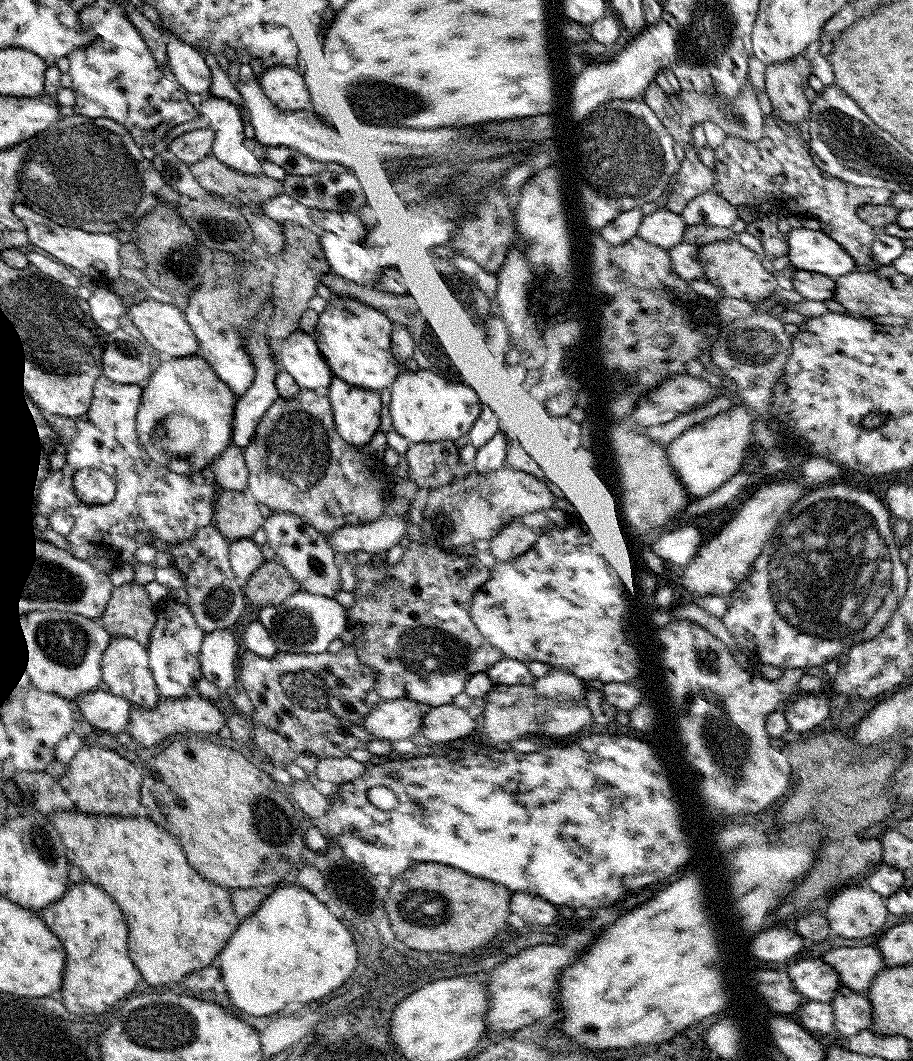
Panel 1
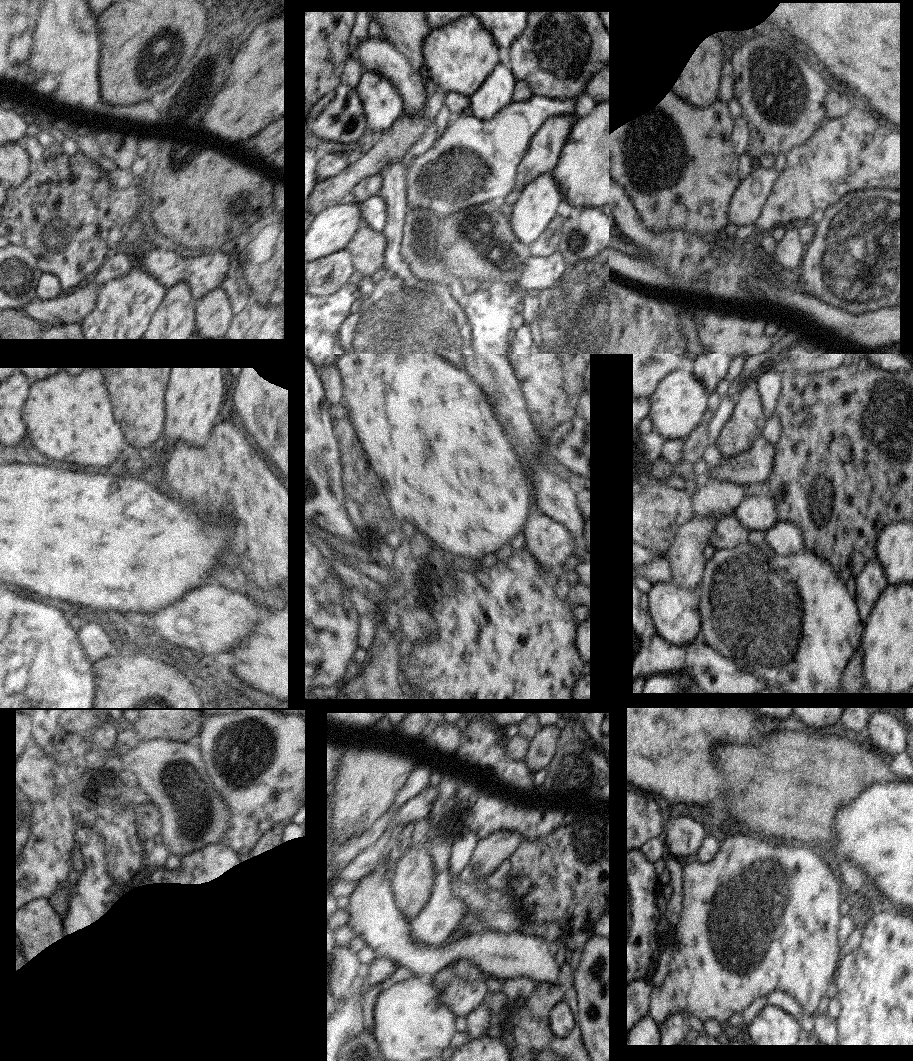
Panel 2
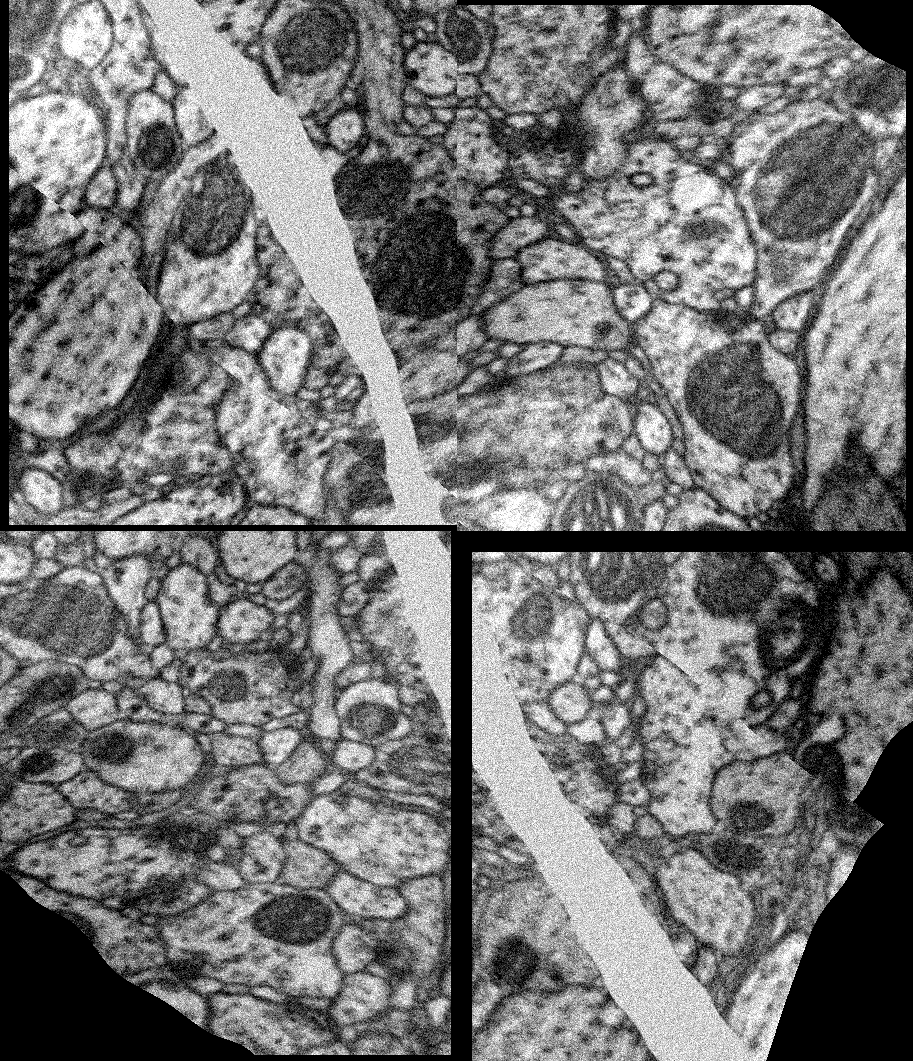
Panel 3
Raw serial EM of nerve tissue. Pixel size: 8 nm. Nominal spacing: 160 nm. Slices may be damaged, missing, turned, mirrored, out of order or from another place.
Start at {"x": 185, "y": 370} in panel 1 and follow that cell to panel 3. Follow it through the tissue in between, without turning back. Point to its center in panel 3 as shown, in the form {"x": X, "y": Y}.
{"x": 143, "y": 757}

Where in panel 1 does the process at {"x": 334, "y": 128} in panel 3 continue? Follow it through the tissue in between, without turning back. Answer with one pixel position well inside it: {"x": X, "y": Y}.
{"x": 664, "y": 228}

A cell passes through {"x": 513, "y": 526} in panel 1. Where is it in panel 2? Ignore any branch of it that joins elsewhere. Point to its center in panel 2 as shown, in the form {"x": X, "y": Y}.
{"x": 491, "y": 852}

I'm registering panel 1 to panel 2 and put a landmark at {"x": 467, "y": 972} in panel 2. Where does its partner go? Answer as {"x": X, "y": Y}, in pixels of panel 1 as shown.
{"x": 428, "y": 482}

